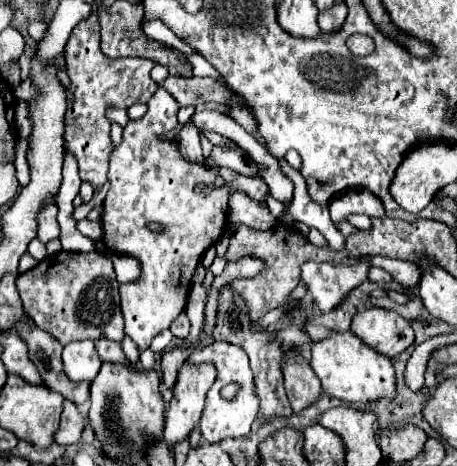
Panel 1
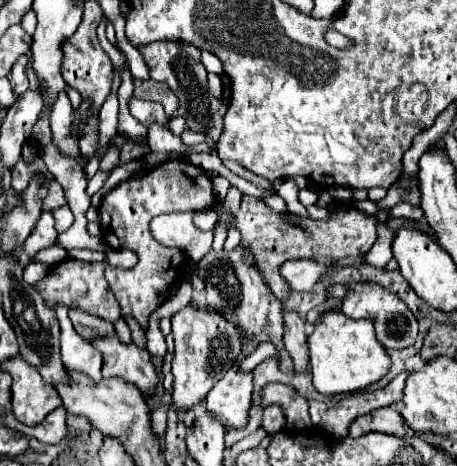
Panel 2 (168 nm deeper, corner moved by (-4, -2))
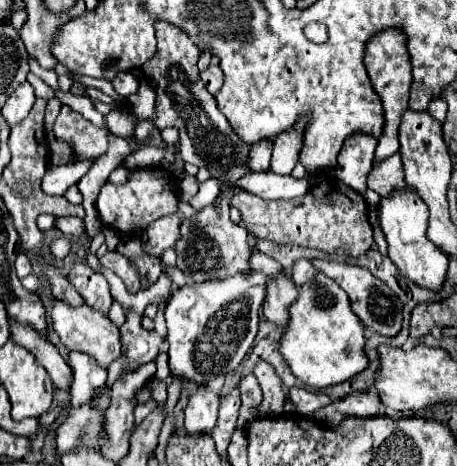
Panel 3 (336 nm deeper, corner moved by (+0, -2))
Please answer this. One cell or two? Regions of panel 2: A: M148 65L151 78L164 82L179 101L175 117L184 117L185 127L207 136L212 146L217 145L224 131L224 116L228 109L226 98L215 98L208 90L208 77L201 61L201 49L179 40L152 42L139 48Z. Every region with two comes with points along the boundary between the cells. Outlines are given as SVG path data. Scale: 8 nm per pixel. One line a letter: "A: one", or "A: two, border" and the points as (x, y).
A: one

